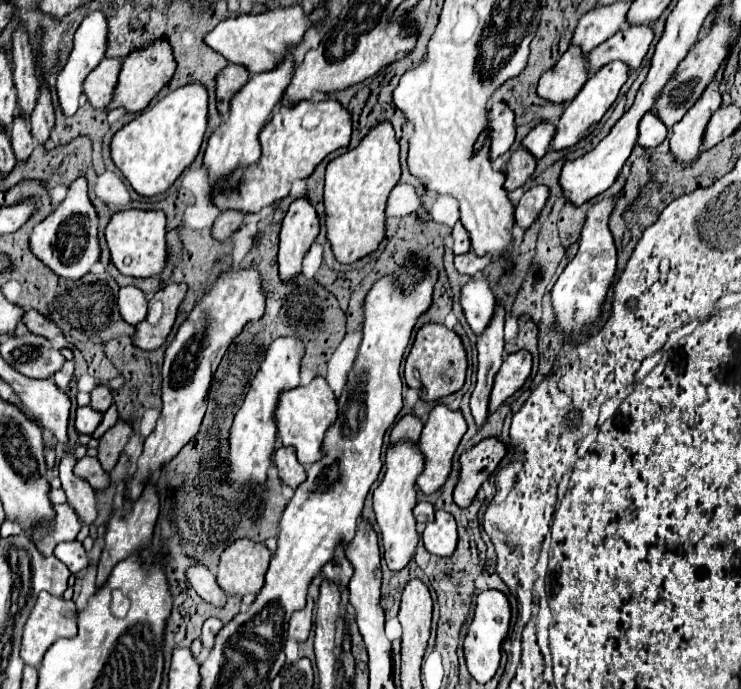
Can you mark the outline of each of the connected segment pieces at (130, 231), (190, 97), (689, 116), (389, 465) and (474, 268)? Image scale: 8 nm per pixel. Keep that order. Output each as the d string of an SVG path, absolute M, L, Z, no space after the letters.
M138 208L116 212L106 228L106 242L112 254L112 262L122 274L134 278L160 276L168 262L166 214L162 210L138 210Z
M192 82L170 92L138 118L120 128L112 138L112 160L128 178L130 186L142 196L166 192L176 178L194 162L208 124L208 88Z
M722 70L716 74L716 80L704 90L704 96L686 112L686 116L672 126L670 134L670 154L680 164L694 164L702 154L704 132L712 114L722 106L722 96L718 84L722 80Z
M400 440L386 448L386 474L380 486L374 490L374 512L382 532L384 558L390 570L402 570L414 556L414 548L418 544L416 518L412 508L416 506L416 478L424 472L424 454L418 442Z
M474 252L460 254L460 256L454 258L454 266L456 266L456 270L462 272L462 274L468 274L468 276L474 276L476 272L484 270L488 262L490 262L490 256L476 256Z

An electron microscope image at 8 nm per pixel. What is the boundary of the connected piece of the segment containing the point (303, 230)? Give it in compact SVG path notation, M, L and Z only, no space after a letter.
M304 194L290 204L288 214L282 222L278 252L278 268L282 280L290 280L302 270L302 258L318 234L320 216L316 212L316 206Z

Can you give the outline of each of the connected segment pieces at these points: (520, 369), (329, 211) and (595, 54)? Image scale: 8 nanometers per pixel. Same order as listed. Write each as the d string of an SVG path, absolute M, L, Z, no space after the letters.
M518 350L506 356L502 368L494 378L494 388L490 396L490 412L494 412L506 398L510 398L522 384L528 380L532 372L532 356L528 350Z
M388 120L378 122L354 150L340 154L326 166L326 226L332 252L342 264L356 262L374 252L386 234L386 200L400 180L400 146Z
M628 24L590 52L588 68L590 72L596 72L612 60L622 60L630 66L630 70L636 70L642 64L652 40L654 28L650 24Z

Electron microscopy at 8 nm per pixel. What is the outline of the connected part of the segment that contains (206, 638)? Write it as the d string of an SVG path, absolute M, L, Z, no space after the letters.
M208 618L208 620L204 622L204 626L202 626L202 634L200 634L200 640L202 640L202 644L204 644L206 650L212 648L212 644L214 644L214 636L218 634L218 630L220 630L222 626L224 626L224 624L222 624L220 618Z

